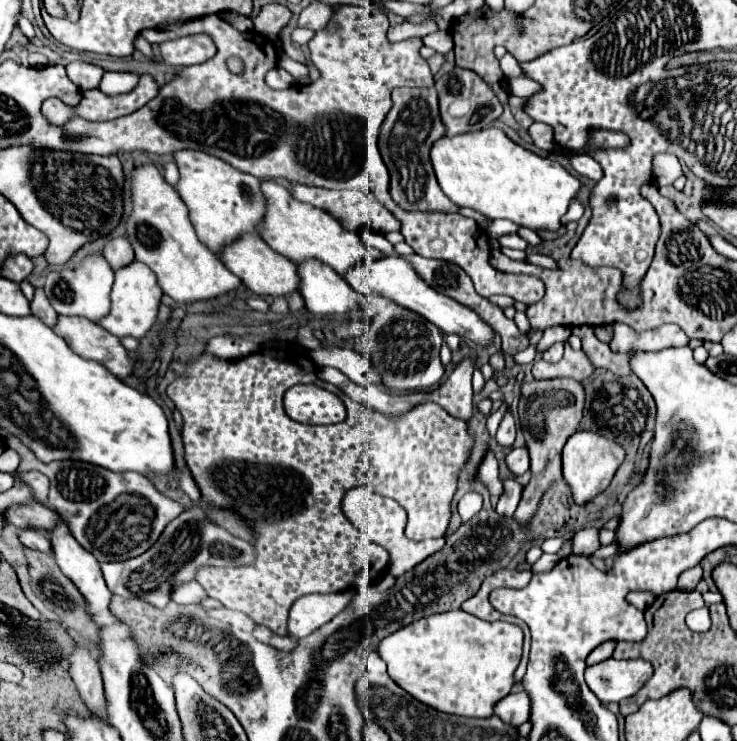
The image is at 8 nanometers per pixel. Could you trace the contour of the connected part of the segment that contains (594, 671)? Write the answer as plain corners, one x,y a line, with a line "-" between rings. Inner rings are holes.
606,658
586,668
586,684
602,704
610,704
634,696
646,684
652,672
654,672
652,664
642,658
640,660

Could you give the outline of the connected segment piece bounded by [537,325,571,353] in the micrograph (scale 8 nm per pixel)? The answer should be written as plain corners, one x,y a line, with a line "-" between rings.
559,325
547,328
543,332
543,336
538,343
538,352
544,352
547,350
552,344
556,342
564,342
571,334
571,328
568,326
566,329
565,326

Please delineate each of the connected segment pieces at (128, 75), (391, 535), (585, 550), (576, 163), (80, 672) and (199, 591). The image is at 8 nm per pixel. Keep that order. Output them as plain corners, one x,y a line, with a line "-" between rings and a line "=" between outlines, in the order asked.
104,72
100,90
114,96
114,94
124,94
130,92
138,84
138,74
136,72
=
354,488
344,496
344,514
356,524
356,526
370,526
370,540
384,546
386,552
390,554
388,560
388,572
392,576
400,576
404,574
408,568
414,568
416,564
420,564
420,560
424,560
426,556
430,556
432,552
440,550
444,546
444,538
436,538
436,540
422,540
422,542
412,542
404,536
404,510
398,506
398,502
394,502
392,498
384,498
374,494
370,488
=
588,526
582,528
574,534
574,554
582,554
582,556
590,556
600,548
600,538
598,538
598,530
=
578,154
578,156
568,156
568,158
570,158
570,162
572,162
572,166
578,174
582,174
590,180
600,180
602,178
602,170
600,170
598,162
592,160
592,156
580,156
=
76,646
74,654
72,654
72,662
70,662
70,676
74,678
74,684
84,700
84,704
88,706
88,710
108,722
108,702
106,702
106,694
104,694
104,682
102,682
102,672
98,662
90,656
90,652
86,648
=
188,582
186,586
180,586
180,592
172,594
172,600
178,604
198,604
204,598
206,598
206,592
198,582

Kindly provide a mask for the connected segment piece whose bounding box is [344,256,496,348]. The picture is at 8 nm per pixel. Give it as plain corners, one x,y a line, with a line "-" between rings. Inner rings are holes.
388,256
382,260
364,260
364,264
358,264
356,268
352,268
352,272
348,272
348,276
344,276
344,280
364,296
380,294
380,296
392,298
392,302
396,302
404,308
418,312
420,316
424,316
426,320
436,324
446,336
456,334
460,338
472,340
476,346
482,346
482,348
488,348
494,342
496,332
486,320
482,320
472,308
452,300
450,296
438,294
434,288
424,284
424,280
420,280
420,276
416,276
412,264
402,258

